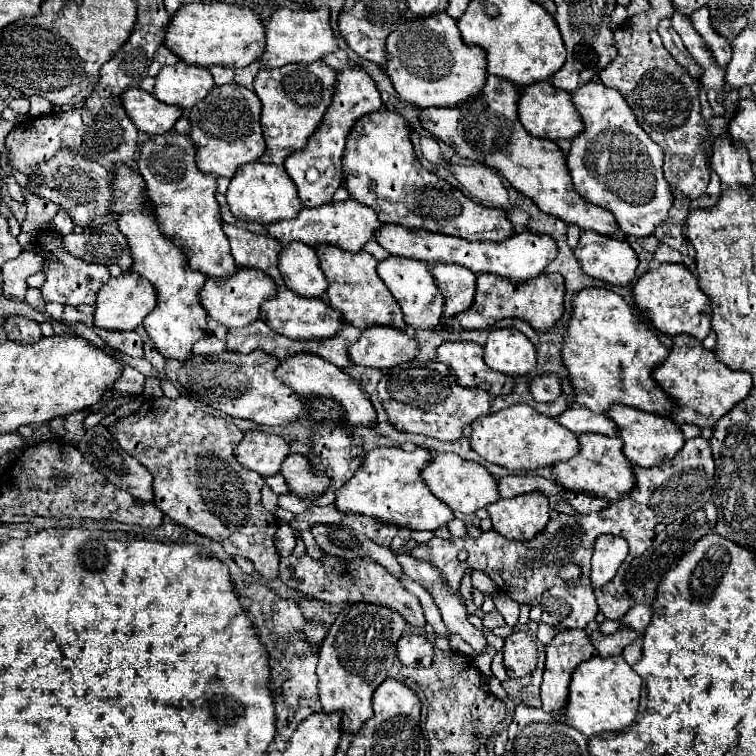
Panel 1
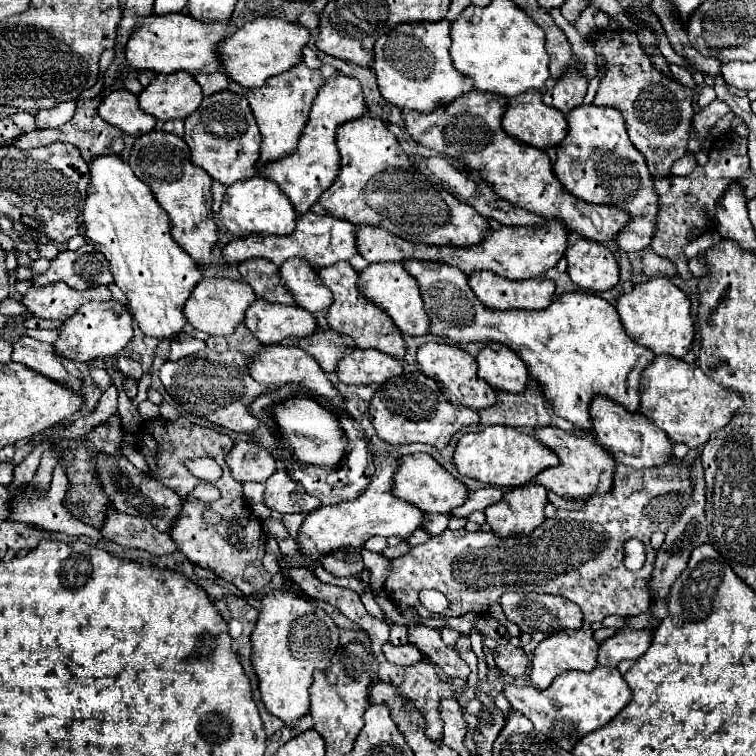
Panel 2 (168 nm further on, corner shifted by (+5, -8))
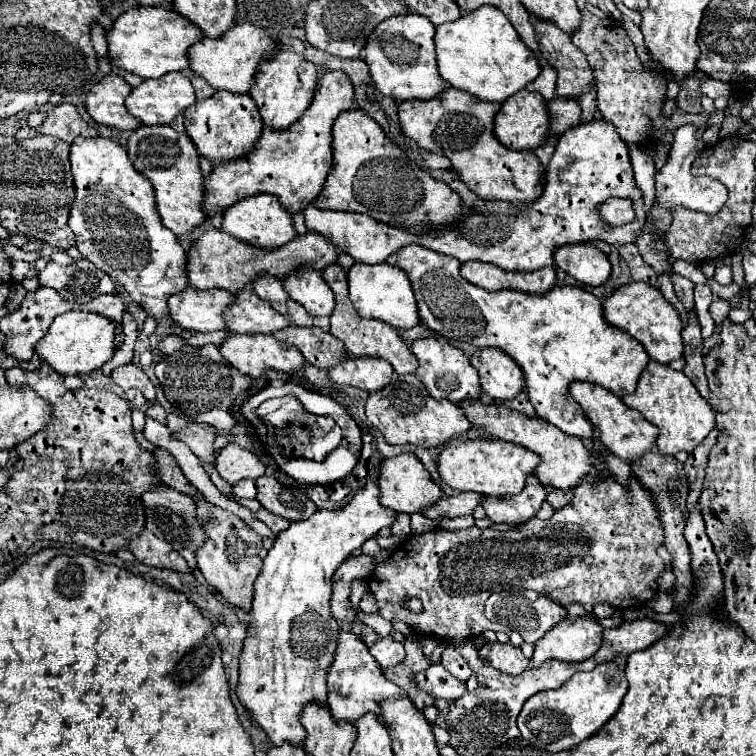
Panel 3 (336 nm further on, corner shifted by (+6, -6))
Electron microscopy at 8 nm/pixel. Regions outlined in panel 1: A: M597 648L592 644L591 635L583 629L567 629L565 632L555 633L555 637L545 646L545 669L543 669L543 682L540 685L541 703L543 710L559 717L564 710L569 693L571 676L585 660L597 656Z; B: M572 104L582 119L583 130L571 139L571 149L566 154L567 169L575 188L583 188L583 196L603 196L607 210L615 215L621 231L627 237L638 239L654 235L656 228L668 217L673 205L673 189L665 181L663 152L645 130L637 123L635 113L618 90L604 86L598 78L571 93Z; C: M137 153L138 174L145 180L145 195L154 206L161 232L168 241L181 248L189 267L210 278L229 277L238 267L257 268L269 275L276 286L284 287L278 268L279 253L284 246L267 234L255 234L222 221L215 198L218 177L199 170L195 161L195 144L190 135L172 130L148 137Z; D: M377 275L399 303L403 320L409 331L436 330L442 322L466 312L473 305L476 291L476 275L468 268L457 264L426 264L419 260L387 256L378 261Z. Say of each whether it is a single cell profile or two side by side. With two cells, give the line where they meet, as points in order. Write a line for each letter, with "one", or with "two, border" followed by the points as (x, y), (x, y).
A: one
B: one
C: two, border (223, 222), (221, 226), (229, 242), (230, 253), (238, 266)
D: two, border (428, 265), (426, 268), (443, 298), (441, 315), (443, 320)

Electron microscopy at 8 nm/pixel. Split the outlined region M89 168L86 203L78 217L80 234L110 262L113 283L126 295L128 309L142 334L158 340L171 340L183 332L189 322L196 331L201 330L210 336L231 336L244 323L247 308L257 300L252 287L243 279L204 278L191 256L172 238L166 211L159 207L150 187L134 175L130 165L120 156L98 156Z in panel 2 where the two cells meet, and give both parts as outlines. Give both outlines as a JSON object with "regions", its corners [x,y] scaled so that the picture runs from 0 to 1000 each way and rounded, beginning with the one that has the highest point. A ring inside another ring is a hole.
{"regions":[[[[130,206],[118,222],[114,269],[103,287],[106,310],[146,347],[149,374],[167,390],[169,409],[188,442],[226,450],[246,431],[243,402],[267,370],[267,360],[228,315],[220,279],[168,214],[159,206]]],[[[269,366],[246,397],[242,414],[259,438],[266,437],[278,444],[306,444],[323,427],[327,407],[339,397],[336,384],[321,369]]]]}

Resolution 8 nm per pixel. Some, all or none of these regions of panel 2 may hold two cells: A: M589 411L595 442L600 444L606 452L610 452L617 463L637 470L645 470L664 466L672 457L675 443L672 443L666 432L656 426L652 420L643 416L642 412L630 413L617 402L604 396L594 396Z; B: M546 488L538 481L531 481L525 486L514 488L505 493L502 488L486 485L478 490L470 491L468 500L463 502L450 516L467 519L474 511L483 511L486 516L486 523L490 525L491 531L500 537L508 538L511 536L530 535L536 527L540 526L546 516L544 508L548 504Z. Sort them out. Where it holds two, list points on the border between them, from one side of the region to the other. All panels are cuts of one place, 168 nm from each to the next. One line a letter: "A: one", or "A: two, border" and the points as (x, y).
A: one
B: two, border (505, 493), (496, 503), (492, 503), (482, 510)

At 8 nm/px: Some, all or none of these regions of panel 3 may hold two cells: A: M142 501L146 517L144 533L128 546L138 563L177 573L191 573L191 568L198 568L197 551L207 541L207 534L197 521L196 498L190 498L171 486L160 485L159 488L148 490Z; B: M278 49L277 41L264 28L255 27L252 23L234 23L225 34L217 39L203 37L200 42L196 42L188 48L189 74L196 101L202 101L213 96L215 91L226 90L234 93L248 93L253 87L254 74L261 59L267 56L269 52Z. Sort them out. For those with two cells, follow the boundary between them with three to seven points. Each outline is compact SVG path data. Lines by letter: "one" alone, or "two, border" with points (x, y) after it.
A: two, border (145, 529), (171, 544), (190, 568)
B: two, border (190, 74), (202, 77), (215, 90)

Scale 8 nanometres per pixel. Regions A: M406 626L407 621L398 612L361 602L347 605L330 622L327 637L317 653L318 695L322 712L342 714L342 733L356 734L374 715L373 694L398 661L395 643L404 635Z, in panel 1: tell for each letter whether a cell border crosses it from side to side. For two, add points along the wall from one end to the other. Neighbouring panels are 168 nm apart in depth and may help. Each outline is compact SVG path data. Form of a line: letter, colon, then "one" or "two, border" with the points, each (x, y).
A: one

